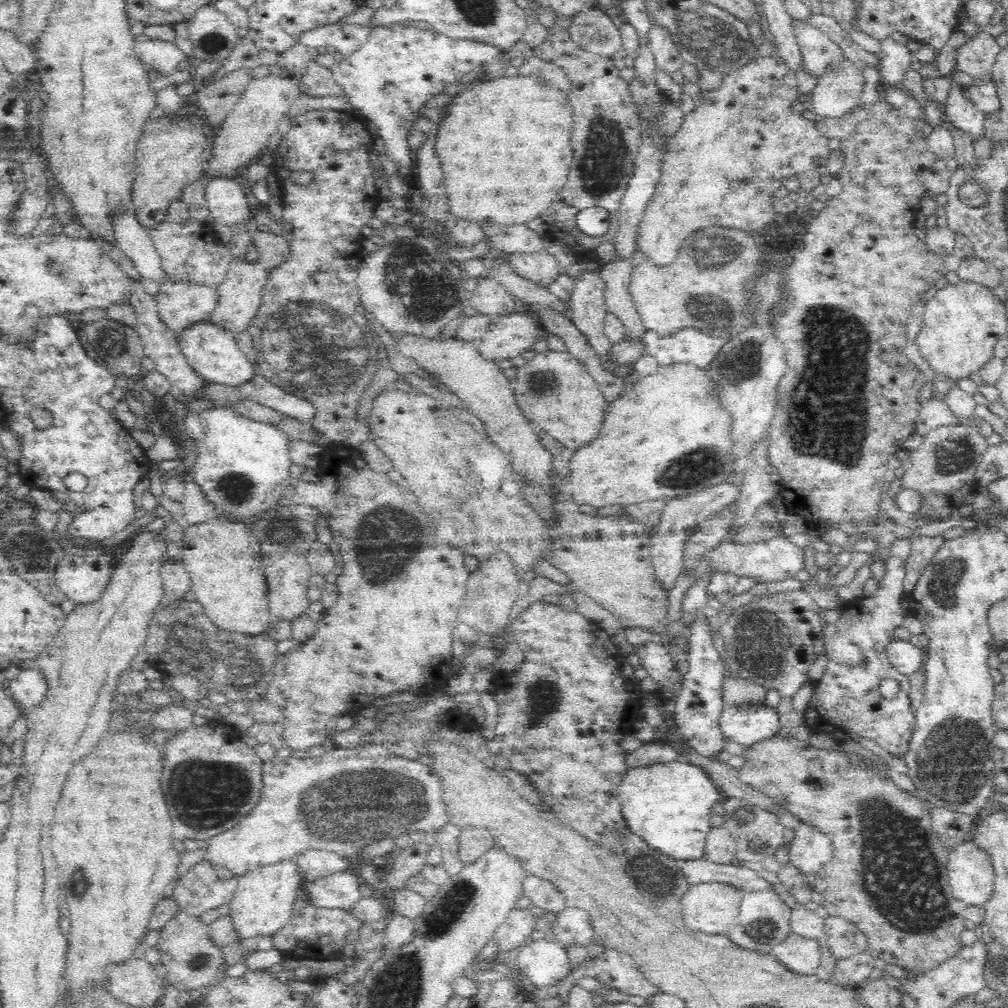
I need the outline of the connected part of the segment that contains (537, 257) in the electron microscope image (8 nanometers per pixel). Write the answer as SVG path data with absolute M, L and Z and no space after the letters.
M546 249L530 253L516 252L509 255L509 261L519 276L546 288L563 273L558 260Z

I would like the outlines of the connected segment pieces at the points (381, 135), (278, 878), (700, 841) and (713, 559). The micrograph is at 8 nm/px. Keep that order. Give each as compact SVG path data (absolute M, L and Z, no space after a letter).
M392 25L374 29L358 50L339 57L329 70L358 117L363 121L370 120L378 126L376 136L383 152L397 163L399 172L406 176L411 170L413 153L408 145L408 134L421 118L420 108L434 96L442 94L449 84L458 84L458 80L477 66L493 63L498 55L499 50L496 47L483 42L468 38L450 38L434 30L417 29L414 26Z
M293 860L261 867L238 879L234 896L230 902L230 913L241 938L273 935L284 926L292 916L294 903L303 893L305 879Z
M684 760L630 767L618 786L618 796L619 801L622 802L622 811L629 830L644 838L648 846L680 862L705 858L707 834L712 828L713 821L710 810L714 804L726 800L722 789L718 787L711 774L708 774L704 768Z
M776 534L770 540L754 542L749 544L732 543L727 540L724 543L712 547L711 550L698 556L698 564L694 568L683 568L678 574L676 582L669 590L670 608L669 619L672 621L685 618L684 599L687 592L697 585L702 577L712 576L713 574L734 574L737 577L748 577L753 582L780 582L787 578L794 579L797 572L804 570L806 564L806 554L804 548L799 548L788 541L788 537Z

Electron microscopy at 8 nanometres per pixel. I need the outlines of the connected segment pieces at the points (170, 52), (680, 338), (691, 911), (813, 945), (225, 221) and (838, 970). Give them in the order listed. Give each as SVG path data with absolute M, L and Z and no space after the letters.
M143 32L136 35L136 52L140 61L152 66L164 75L178 71L178 65L187 60L188 54L182 51L174 41L150 38Z
M645 328L642 338L647 344L647 352L657 358L658 364L684 362L701 369L708 368L733 339L732 336L712 336L692 328L664 337Z
M722 882L696 884L688 888L680 900L686 926L694 932L704 932L704 934L728 934L728 930L736 924L739 908L746 893L742 888L722 884Z
M790 933L786 940L772 948L774 958L798 976L814 975L820 966L821 941Z
M212 175L204 186L210 220L229 227L247 221L249 210L240 183L227 175Z
M866 951L847 959L837 959L833 976L841 986L858 988L868 981L868 976L875 970L874 957Z

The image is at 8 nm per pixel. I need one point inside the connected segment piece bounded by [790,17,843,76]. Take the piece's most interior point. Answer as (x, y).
(818, 50)

